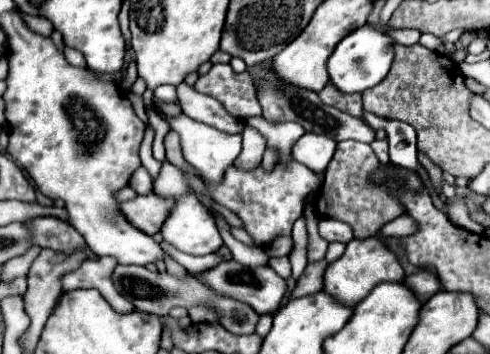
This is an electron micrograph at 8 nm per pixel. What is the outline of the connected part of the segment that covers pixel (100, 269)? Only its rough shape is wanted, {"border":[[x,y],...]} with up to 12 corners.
{"border":[[114,257],[84,261],[62,289],[98,289],[120,313],[134,311],[112,283]]}

